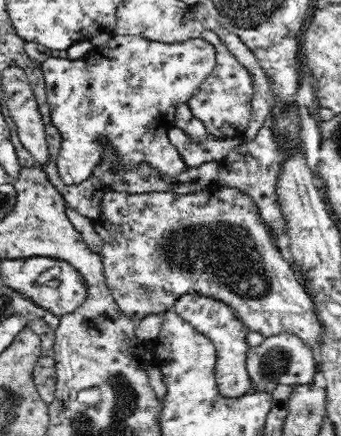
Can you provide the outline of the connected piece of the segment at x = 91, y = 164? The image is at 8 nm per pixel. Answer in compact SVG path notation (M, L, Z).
M111 35L105 45L93 47L92 50L86 53L85 57L81 59L50 57L47 61L44 61L39 69L44 75L46 96L51 110L51 121L59 130L62 137L59 157L56 163L62 181L67 185L77 185L88 182L93 177L93 169L103 161L103 144L101 143L105 140L108 141L108 145L114 147L116 155L120 157L118 163L120 163L124 169L137 167L139 163L148 163L153 170L156 170L156 173L159 174L161 179L167 176L177 176L179 173L182 173L183 169L186 168L183 154L181 154L179 150L176 149L176 146L169 141L168 131L176 126L177 106L188 102L201 83L203 83L203 81L209 77L211 71L213 71L213 67L215 67L215 53L216 48L212 42L205 41L204 38L201 37L174 44L167 44L149 41L141 36Z

